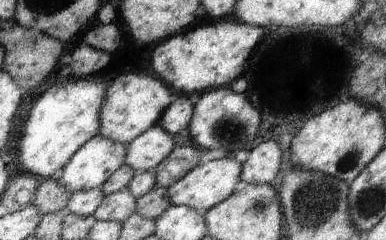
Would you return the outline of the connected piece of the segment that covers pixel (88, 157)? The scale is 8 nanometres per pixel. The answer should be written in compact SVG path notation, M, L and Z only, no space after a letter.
M100 135L89 139L56 176L68 193L100 188L125 163L126 146Z

